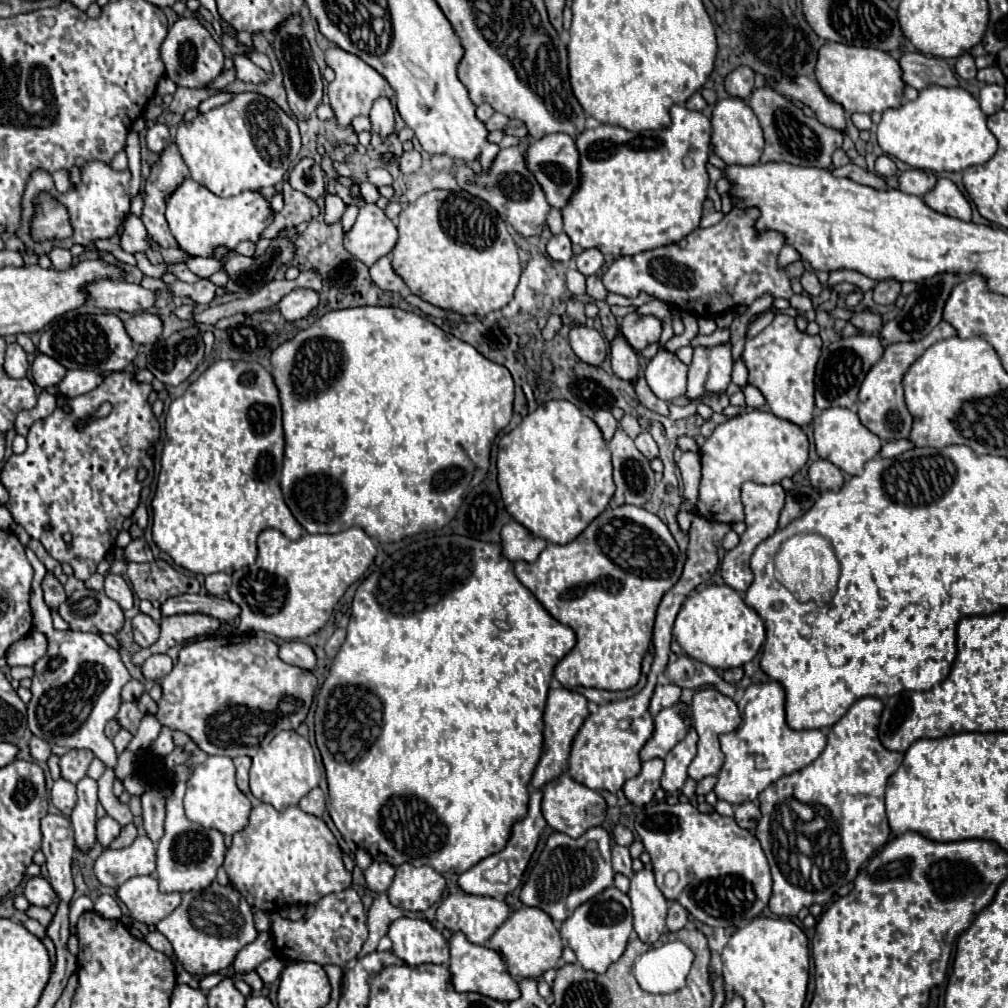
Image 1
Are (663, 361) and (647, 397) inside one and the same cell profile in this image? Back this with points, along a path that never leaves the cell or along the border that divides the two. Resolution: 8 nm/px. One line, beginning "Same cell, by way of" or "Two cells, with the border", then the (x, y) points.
Two cells, with the border (642, 375), (646, 379), (648, 386), (652, 389), (652, 392), (658, 398), (668, 403)

